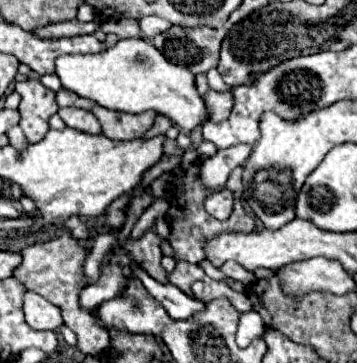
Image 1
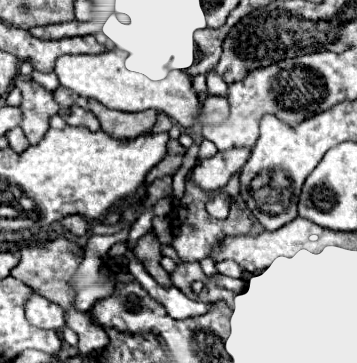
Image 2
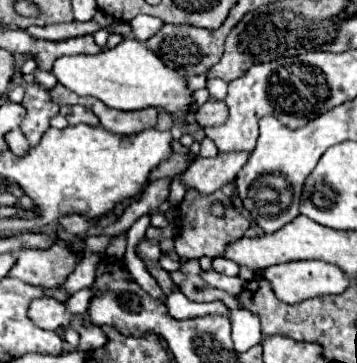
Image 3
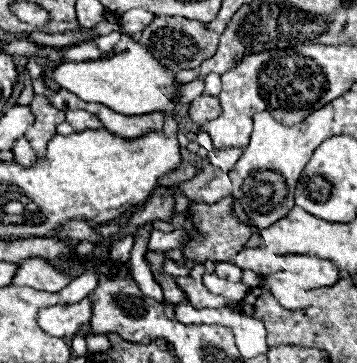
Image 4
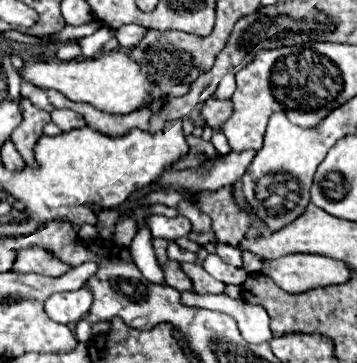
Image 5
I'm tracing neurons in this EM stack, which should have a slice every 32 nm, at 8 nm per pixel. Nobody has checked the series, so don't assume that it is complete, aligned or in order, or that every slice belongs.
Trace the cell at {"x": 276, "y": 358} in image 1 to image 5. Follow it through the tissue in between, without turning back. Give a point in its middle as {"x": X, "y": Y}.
{"x": 311, "y": 357}

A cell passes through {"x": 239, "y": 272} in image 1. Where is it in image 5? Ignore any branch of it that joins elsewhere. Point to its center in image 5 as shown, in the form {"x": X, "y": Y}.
{"x": 232, "y": 255}

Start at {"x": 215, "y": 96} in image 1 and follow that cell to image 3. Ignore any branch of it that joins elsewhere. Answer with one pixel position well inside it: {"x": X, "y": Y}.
{"x": 214, "y": 113}

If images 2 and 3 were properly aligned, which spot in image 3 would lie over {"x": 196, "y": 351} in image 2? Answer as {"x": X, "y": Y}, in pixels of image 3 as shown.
{"x": 196, "y": 351}

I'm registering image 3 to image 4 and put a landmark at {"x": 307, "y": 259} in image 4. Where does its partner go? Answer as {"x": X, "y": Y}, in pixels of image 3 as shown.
{"x": 313, "y": 266}

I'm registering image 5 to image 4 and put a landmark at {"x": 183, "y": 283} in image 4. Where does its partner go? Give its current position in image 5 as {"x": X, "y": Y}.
{"x": 186, "y": 269}

